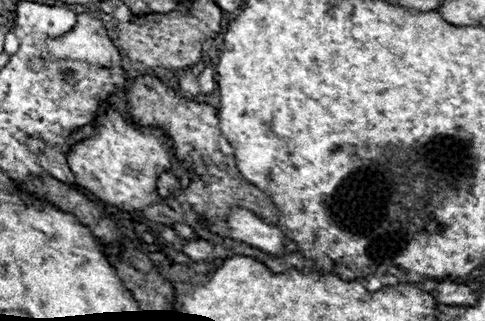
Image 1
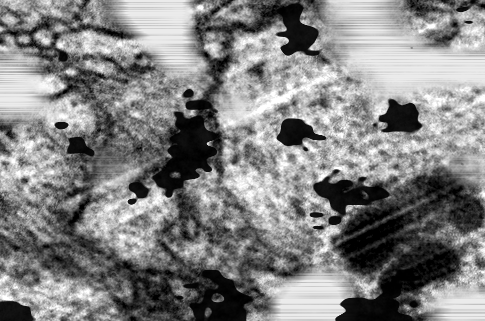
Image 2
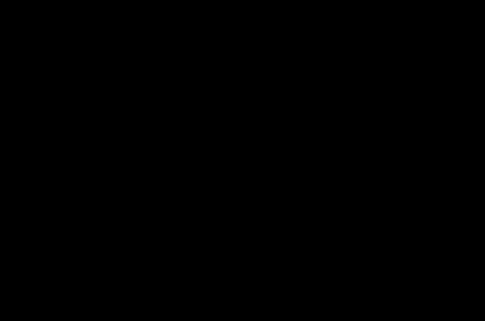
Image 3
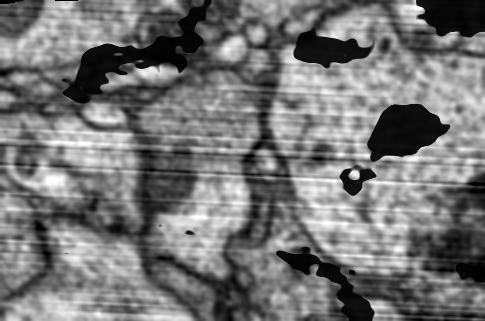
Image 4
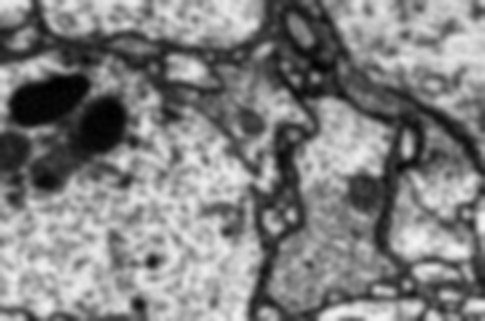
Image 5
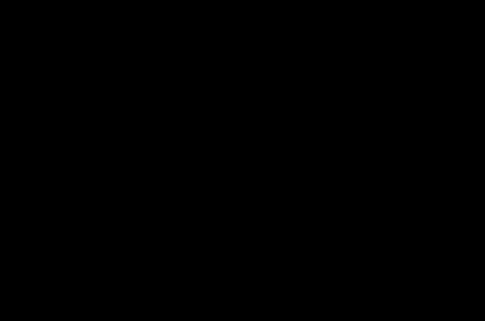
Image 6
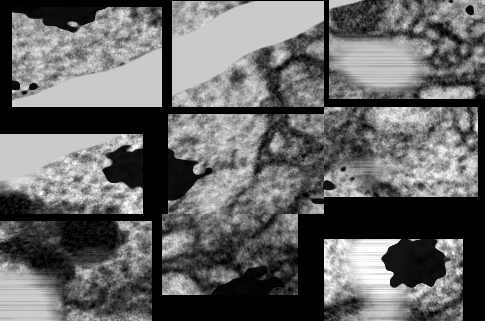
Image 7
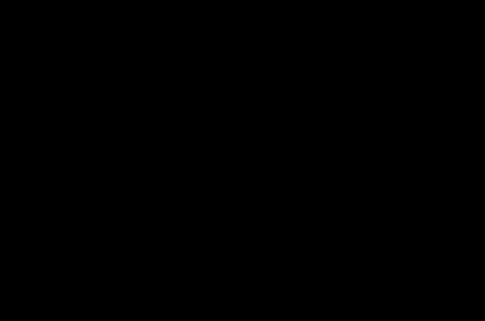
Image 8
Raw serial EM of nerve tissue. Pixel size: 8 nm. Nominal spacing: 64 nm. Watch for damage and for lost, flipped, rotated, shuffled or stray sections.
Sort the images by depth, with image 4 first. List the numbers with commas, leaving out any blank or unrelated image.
4, 5, 2, 7, 1

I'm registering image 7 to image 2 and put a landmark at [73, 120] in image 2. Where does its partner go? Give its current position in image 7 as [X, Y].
[399, 122]

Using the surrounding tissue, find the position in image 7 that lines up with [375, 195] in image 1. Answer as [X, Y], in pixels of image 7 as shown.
[75, 229]

